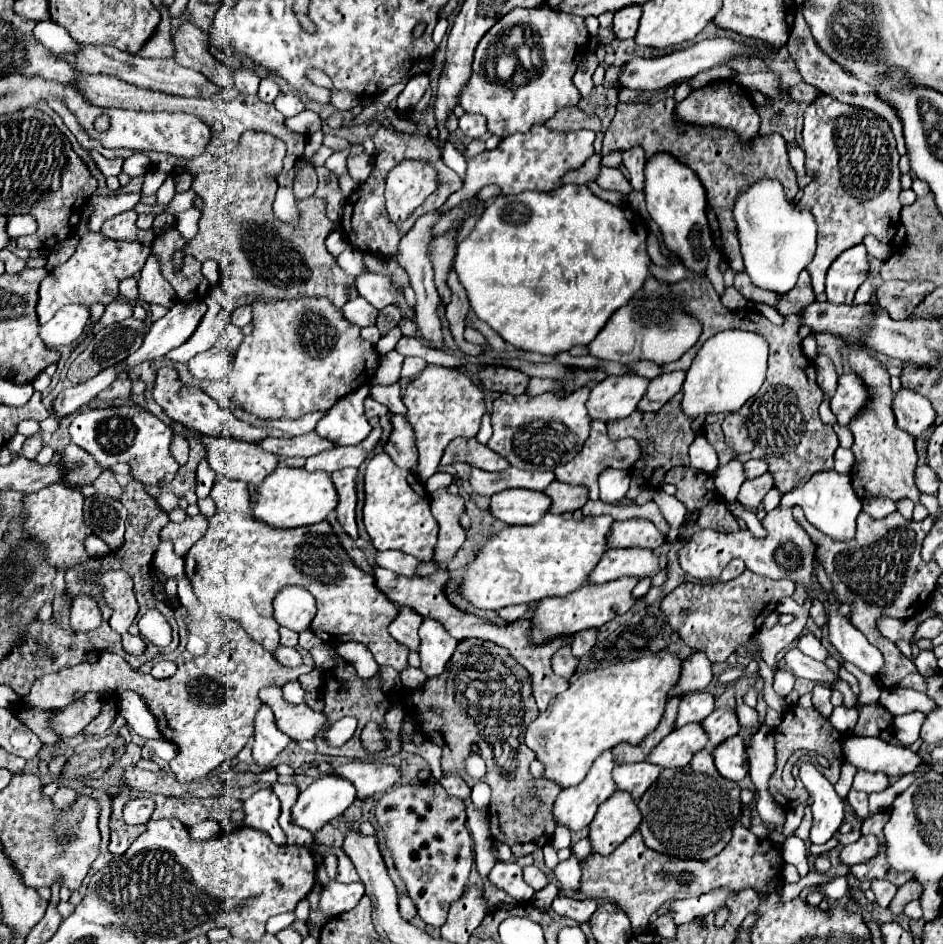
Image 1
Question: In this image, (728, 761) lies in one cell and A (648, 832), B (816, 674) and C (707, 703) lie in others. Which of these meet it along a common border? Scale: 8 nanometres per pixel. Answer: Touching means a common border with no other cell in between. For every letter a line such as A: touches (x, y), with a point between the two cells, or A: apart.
A: touches (722, 776)
B: apart
C: apart

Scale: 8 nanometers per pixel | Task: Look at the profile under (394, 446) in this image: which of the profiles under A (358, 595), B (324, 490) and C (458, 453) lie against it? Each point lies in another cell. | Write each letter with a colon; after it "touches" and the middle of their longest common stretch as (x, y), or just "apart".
A: apart
B: apart
C: apart

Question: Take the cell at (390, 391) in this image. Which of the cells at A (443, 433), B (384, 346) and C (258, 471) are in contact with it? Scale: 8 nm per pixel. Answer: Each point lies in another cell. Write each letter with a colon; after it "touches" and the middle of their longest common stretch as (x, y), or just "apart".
A: touches (404, 404)
B: apart
C: apart

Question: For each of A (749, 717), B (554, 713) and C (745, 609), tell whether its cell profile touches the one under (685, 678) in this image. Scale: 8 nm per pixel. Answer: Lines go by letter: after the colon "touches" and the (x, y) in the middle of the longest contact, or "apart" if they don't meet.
A: apart
B: touches (676, 680)
C: touches (705, 655)

